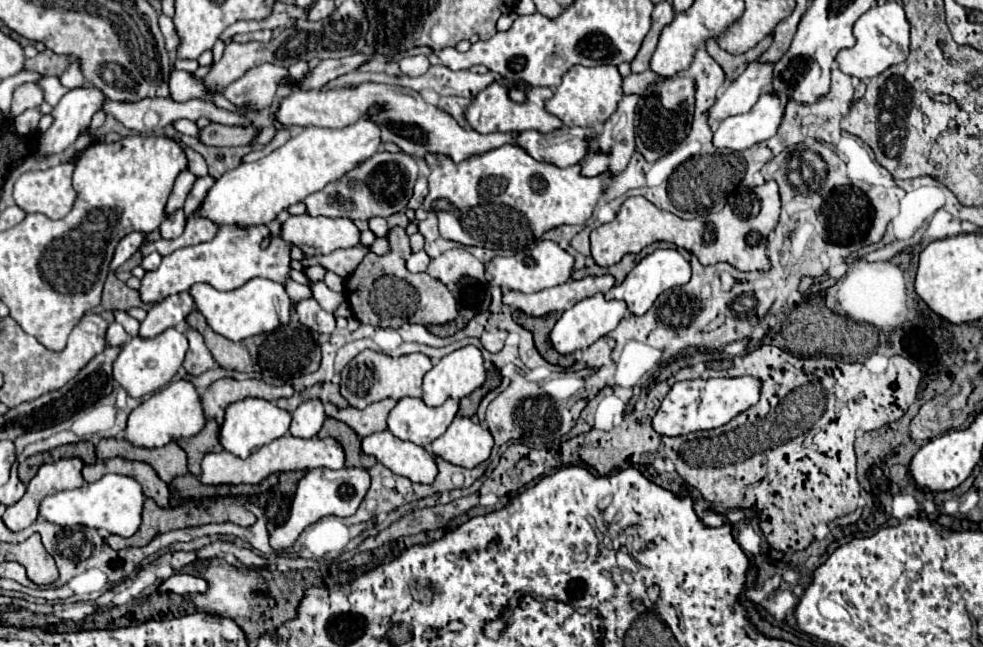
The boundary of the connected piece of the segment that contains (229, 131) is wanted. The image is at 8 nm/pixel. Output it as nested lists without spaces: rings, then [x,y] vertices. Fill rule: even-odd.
[[[210,123],[208,127],[200,129],[198,139],[210,147],[224,147],[224,145],[246,145],[258,135],[258,127],[226,127],[218,123]]]

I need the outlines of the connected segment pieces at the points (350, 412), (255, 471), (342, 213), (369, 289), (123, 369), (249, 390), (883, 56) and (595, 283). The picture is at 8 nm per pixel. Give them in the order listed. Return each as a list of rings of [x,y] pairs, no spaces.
[[[384,399],[384,401],[372,403],[370,407],[366,407],[362,411],[354,409],[354,407],[338,409],[332,403],[326,403],[324,409],[326,409],[328,417],[346,423],[348,427],[352,427],[356,431],[356,435],[360,439],[364,439],[366,435],[372,435],[372,433],[386,429],[386,419],[388,419],[388,413],[394,405],[396,405],[394,399]]]
[[[290,433],[274,439],[272,443],[264,445],[256,453],[252,453],[246,459],[240,459],[228,451],[220,453],[208,453],[202,461],[202,475],[200,481],[204,485],[240,485],[240,483],[260,483],[272,473],[284,473],[284,471],[302,471],[302,469],[316,469],[316,467],[328,467],[328,469],[342,469],[344,467],[344,451],[342,445],[336,439],[298,439]]]
[[[374,153],[370,159],[358,163],[342,179],[328,183],[322,191],[308,195],[304,199],[310,215],[324,217],[344,217],[350,221],[368,221],[372,217],[390,217],[404,213],[408,201],[412,199],[412,189],[418,179],[418,163],[410,155],[398,153]]]
[[[402,227],[388,231],[390,253],[378,257],[374,253],[366,255],[364,261],[356,267],[352,275],[346,277],[344,295],[354,311],[354,317],[360,323],[374,327],[400,327],[402,321],[418,325],[442,325],[458,317],[458,307],[454,295],[446,285],[432,279],[426,273],[410,273],[406,269],[406,259],[410,257],[408,235]]]
[[[166,329],[164,333],[156,335],[154,339],[138,339],[132,337],[120,351],[118,359],[114,361],[114,379],[126,389],[130,397],[142,397],[148,393],[158,391],[166,383],[172,381],[172,377],[182,367],[184,355],[188,349],[188,339],[178,329]]]
[[[220,379],[212,383],[204,395],[202,395],[202,409],[206,419],[214,419],[222,423],[224,419],[224,409],[240,399],[246,397],[256,397],[256,399],[266,399],[266,401],[276,401],[280,397],[290,397],[294,389],[290,385],[286,387],[274,387],[266,385],[264,381],[256,379],[246,379],[246,381],[234,381],[234,379]]]
[[[892,1],[884,5],[874,5],[856,21],[854,37],[856,37],[856,45],[852,49],[842,49],[836,57],[836,63],[842,73],[858,79],[868,79],[880,75],[892,65],[906,61],[908,45],[910,45],[910,23],[906,21],[904,9],[898,3]]]
[[[602,275],[602,277],[584,277],[580,281],[568,281],[558,287],[542,289],[538,293],[520,293],[520,291],[508,291],[504,289],[504,305],[516,307],[524,311],[526,315],[532,317],[544,317],[550,313],[564,313],[572,305],[596,295],[596,293],[606,293],[614,287],[614,277],[612,275]]]

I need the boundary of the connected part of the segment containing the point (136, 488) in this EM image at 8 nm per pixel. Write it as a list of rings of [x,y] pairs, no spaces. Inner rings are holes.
[[[104,475],[96,483],[86,483],[80,489],[70,489],[70,491],[58,491],[50,497],[46,497],[40,503],[40,517],[58,525],[58,527],[74,527],[74,525],[84,525],[84,527],[94,527],[112,535],[120,537],[132,537],[142,521],[142,487],[126,477],[126,475]]]

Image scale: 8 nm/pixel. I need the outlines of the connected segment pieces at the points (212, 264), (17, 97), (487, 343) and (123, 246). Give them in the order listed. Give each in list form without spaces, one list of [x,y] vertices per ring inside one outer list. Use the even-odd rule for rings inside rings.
[[[222,227],[212,241],[184,247],[164,257],[156,271],[144,275],[140,297],[144,303],[158,303],[170,295],[188,291],[194,283],[210,283],[218,291],[232,291],[254,277],[266,277],[284,285],[290,277],[290,243],[278,235],[272,235],[268,227],[250,227],[246,235],[242,235],[242,231],[230,231],[230,227]],[[266,237],[270,237],[270,245],[264,249],[262,241]]]
[[[24,83],[14,91],[14,101],[10,107],[10,119],[18,117],[26,109],[36,109],[42,103],[42,91],[34,83]]]
[[[486,331],[486,333],[480,337],[480,341],[482,341],[482,345],[484,345],[486,351],[498,353],[498,351],[504,347],[506,335],[508,335],[506,331]]]
[[[134,231],[134,233],[126,235],[126,237],[118,243],[110,267],[116,269],[116,267],[120,267],[124,261],[128,261],[128,259],[138,251],[138,247],[142,245],[142,241],[144,241],[144,233],[140,233],[140,231]]]

